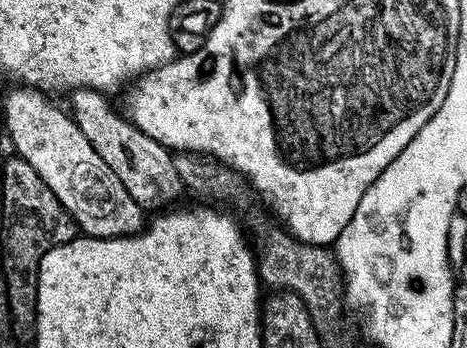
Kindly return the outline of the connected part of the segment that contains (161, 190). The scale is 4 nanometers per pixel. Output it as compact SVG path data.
M76 89L70 92L69 99L71 99L69 114L74 119L77 129L81 129L81 133L85 133L85 138L89 141L89 145L93 145L93 149L97 149L97 153L103 158L105 165L109 165L109 169L113 169L113 173L117 173L117 178L121 180L121 185L125 185L125 190L128 191L129 197L133 197L133 201L137 201L139 207L144 209L159 207L155 209L163 209L168 205L174 204L171 202L179 194L184 194L185 188L181 177L177 177L177 167L172 152L157 141L153 141L153 137L141 133L141 129L137 129L135 123L128 121L120 112L119 116L111 108L111 103L107 100L110 98L104 92Z

